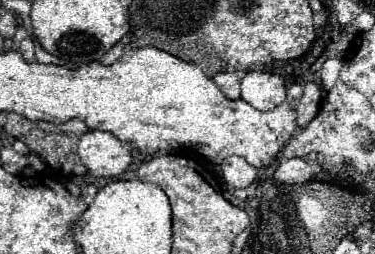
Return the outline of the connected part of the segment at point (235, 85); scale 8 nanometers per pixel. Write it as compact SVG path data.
M217 73L215 75L215 85L221 89L221 93L227 99L239 99L241 97L241 77L237 73Z

